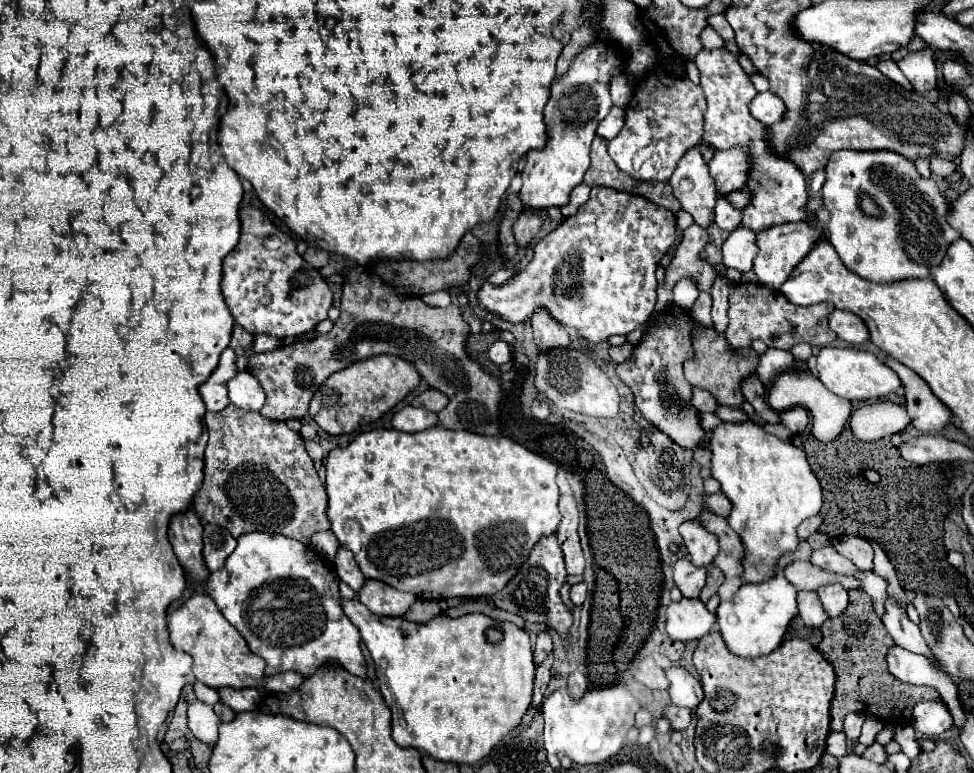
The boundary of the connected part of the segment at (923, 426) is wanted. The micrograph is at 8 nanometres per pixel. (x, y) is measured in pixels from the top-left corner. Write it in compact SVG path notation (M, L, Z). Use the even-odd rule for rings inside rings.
M885 357L883 361L899 375L905 387L905 407L913 427L921 433L941 431L951 421L951 411L931 393L929 385L909 367L901 365L891 357Z

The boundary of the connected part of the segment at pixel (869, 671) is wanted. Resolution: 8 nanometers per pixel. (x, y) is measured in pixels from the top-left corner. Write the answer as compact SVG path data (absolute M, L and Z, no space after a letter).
M857 589L849 591L849 607L843 615L835 617L835 635L819 643L819 651L833 665L837 673L835 697L831 703L831 731L843 731L843 719L847 713L871 713L885 725L909 725L911 711L921 701L941 701L941 695L933 687L901 683L887 671L885 653L895 643L881 619L871 607L871 597Z

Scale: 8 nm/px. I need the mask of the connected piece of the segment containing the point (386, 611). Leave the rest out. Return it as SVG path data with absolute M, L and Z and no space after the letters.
M365 579L363 589L357 593L357 599L375 615L401 617L417 597L413 593L403 593L389 585L383 585L383 581Z

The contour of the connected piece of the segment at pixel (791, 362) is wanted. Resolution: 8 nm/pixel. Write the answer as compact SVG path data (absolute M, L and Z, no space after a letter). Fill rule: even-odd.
M767 349L761 359L759 359L759 367L757 367L757 375L759 379L769 385L771 379L775 379L777 373L781 371L787 371L795 367L795 359L789 351L783 351L783 349Z

